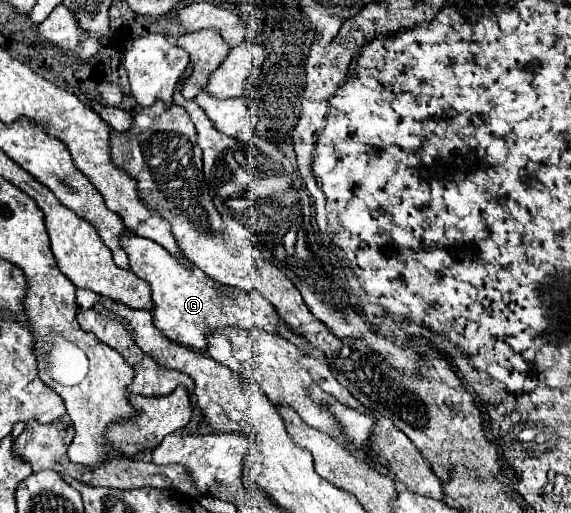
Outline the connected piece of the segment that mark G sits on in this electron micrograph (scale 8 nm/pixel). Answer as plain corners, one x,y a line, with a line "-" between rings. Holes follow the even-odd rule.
130,233
120,235
120,245
128,255
130,271
150,283
152,299
156,303
152,321
170,341
190,345
194,349
206,349
206,333
226,325
240,325
246,329
260,327
270,333
278,333
278,313
258,293
242,297
236,288
223,285
206,275
201,269
182,259
172,257
162,245
152,239
136,237
-
226,294
238,294
226,295

